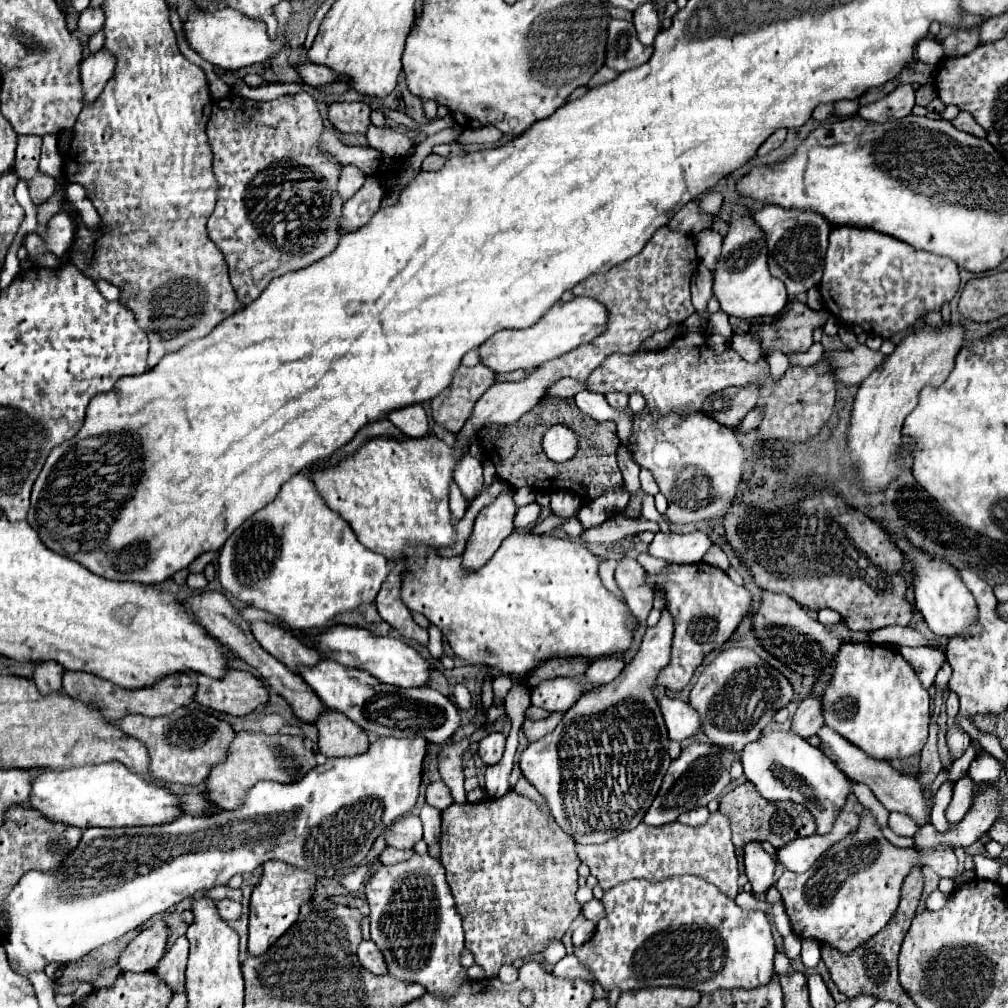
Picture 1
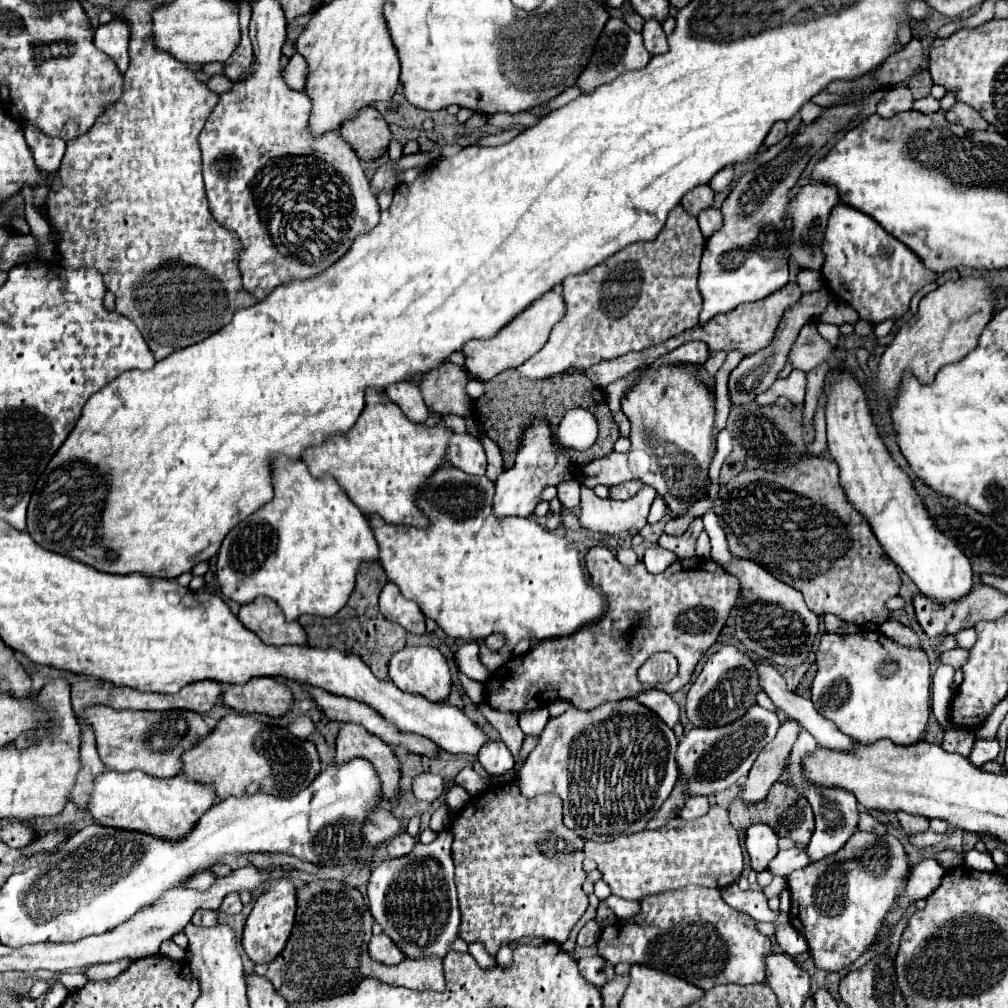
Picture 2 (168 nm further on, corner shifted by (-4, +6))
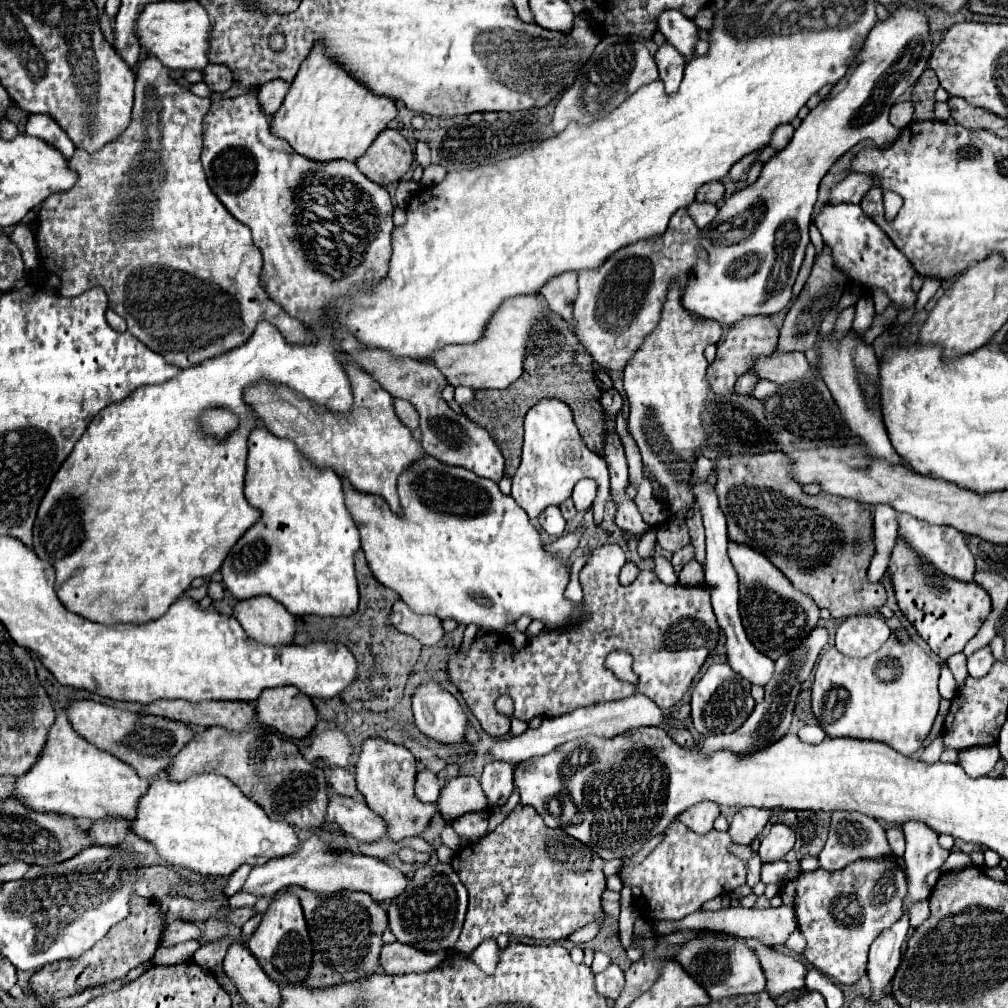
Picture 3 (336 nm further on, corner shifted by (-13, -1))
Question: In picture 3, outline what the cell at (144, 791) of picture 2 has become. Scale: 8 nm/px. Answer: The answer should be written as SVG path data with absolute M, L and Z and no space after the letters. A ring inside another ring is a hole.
M193 774L183 782L171 782L165 776L159 776L149 786L149 792L141 798L137 818L131 822L131 832L147 838L157 848L159 856L169 860L173 866L217 878L231 876L243 864L257 866L267 864L267 860L273 858L289 856L301 846L293 824L271 820L259 804L249 800L233 782L219 774Z

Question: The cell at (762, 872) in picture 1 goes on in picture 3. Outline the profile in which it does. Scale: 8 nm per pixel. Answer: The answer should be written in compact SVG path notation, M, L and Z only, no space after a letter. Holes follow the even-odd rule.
M773 824L769 834L761 840L759 846L759 856L763 862L771 862L771 860L781 860L789 848L793 848L795 844L795 832L787 826L787 824Z

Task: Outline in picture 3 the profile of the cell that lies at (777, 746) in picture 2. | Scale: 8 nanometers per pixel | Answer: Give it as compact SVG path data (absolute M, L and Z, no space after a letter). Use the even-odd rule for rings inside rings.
M743 808L733 816L733 822L729 826L729 834L733 844L749 846L765 828L767 820L771 816L771 810L761 808Z

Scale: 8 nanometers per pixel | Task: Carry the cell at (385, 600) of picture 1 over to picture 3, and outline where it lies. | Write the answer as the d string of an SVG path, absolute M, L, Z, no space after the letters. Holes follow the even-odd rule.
M397 600L393 604L393 610L389 614L389 626L397 628L407 636L413 636L423 646L435 646L445 634L441 620L437 620L437 616L415 614L403 600Z

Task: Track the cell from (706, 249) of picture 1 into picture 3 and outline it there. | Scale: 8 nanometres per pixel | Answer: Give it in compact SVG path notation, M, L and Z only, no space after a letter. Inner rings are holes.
M693 202L693 204L689 204L687 212L689 212L689 216L695 220L695 224L697 224L699 228L705 228L705 226L717 216L719 206L717 206L717 204L701 204L701 202Z

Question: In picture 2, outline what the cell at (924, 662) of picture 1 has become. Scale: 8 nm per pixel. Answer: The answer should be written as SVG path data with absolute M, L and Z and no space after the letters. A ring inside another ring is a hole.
M956 647L956 649L944 651L944 653L940 655L940 663L944 663L944 665L952 665L954 669L960 669L960 667L964 665L966 657L968 657L968 649L960 649L960 647Z

